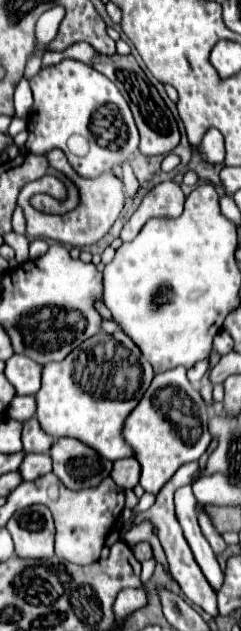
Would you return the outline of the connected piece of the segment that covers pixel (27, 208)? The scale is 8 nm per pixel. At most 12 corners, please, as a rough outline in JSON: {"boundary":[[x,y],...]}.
{"boundary":[[62,150],[50,166],[80,190],[80,204],[48,216],[20,204],[26,236],[69,247],[96,244],[124,208],[112,172],[80,178]]}

